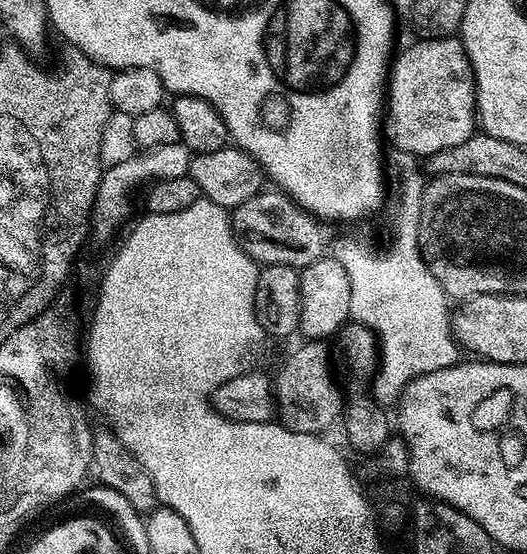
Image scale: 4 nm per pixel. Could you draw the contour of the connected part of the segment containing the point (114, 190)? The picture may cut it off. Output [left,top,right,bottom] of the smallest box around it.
[92,144,192,240]

